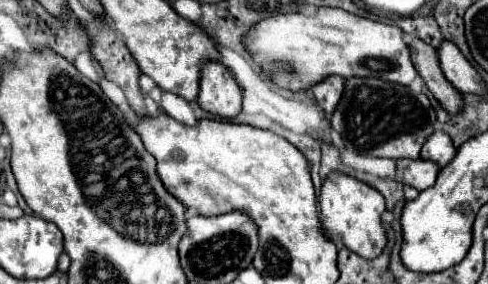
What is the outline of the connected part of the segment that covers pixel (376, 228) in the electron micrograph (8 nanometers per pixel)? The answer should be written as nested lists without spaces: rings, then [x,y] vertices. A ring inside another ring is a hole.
[[[331,173],[321,187],[321,233],[327,239],[339,239],[343,247],[353,251],[363,259],[375,259],[383,253],[387,245],[387,233],[381,223],[381,215],[385,211],[385,199],[379,191],[347,177],[343,173]]]

